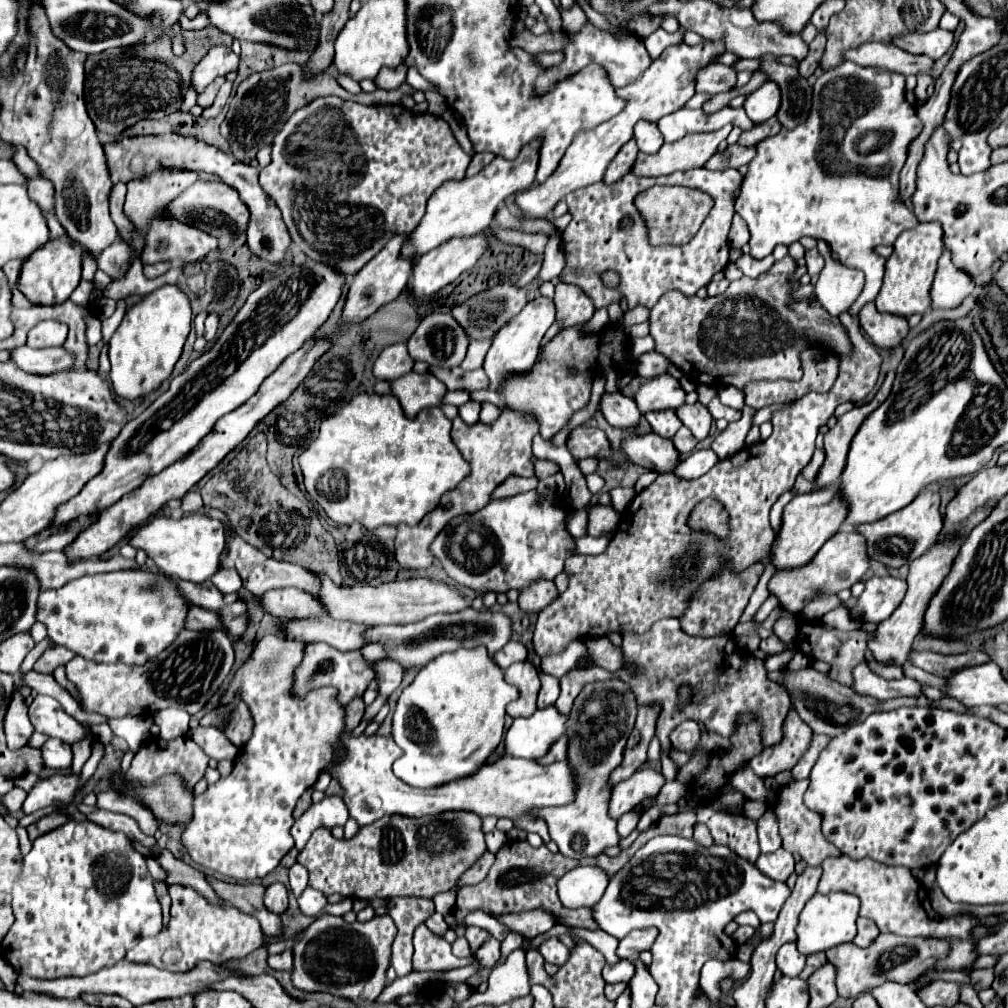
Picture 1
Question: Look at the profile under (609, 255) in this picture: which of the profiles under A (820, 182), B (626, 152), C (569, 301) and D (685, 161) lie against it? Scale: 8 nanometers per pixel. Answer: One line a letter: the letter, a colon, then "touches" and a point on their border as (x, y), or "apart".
A: touches (734, 206)
B: touches (616, 180)
C: touches (582, 289)
D: touches (665, 174)

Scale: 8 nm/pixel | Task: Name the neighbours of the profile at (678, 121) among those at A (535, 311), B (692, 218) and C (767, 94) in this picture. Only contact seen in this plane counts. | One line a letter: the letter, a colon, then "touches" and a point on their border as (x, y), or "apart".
A: apart
B: apart
C: touches (748, 116)

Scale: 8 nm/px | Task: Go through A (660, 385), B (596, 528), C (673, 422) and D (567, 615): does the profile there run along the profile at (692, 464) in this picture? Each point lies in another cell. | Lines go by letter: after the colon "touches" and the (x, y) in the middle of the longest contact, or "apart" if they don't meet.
A: apart
B: apart
C: apart
D: touches (699, 475)

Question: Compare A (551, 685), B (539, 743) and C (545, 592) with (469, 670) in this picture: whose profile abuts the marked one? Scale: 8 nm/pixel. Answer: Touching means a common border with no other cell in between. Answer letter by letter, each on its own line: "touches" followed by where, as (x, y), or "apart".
A: apart
B: touches (503, 733)
C: apart

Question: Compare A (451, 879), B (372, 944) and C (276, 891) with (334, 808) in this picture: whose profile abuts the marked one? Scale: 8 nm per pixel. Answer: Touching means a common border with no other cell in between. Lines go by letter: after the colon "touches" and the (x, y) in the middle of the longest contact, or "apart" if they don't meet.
A: touches (313, 833)
B: apart
C: apart

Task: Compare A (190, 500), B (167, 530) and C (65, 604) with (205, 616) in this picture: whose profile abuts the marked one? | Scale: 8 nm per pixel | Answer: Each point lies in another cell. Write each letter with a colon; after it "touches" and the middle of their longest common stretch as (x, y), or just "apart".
A: apart
B: apart
C: touches (186, 616)

